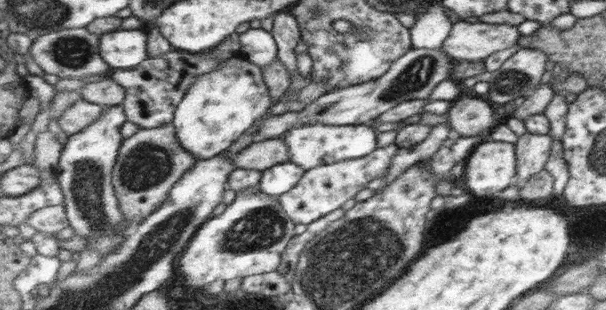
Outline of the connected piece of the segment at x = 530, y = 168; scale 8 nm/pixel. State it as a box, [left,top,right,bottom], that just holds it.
[515,132,553,190]

